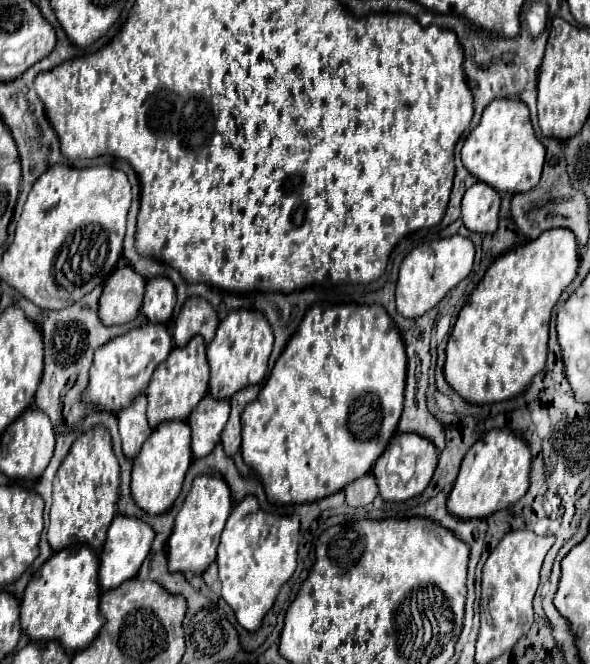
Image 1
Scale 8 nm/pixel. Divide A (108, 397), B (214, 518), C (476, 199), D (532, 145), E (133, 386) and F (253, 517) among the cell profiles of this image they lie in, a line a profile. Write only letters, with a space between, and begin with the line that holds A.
A E
B
C
D
F

